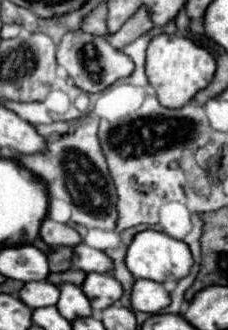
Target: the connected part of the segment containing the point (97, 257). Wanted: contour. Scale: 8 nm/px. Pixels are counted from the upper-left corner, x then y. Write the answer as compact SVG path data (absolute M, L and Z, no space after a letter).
M85 242L77 244L73 248L73 268L77 270L83 270L83 272L111 272L113 270L113 260L103 252L103 250L97 250L97 248L91 248L87 246Z

